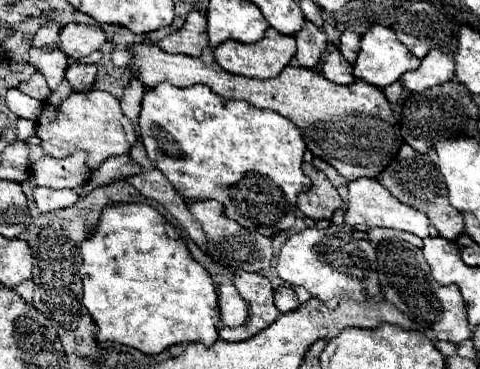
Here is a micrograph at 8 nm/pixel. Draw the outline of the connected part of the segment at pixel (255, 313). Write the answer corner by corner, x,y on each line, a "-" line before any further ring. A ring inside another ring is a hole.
232,270
234,286
248,304
248,320
238,328
222,328
218,334
226,342
240,342
268,328
280,314
274,306
274,288
268,278
254,272

